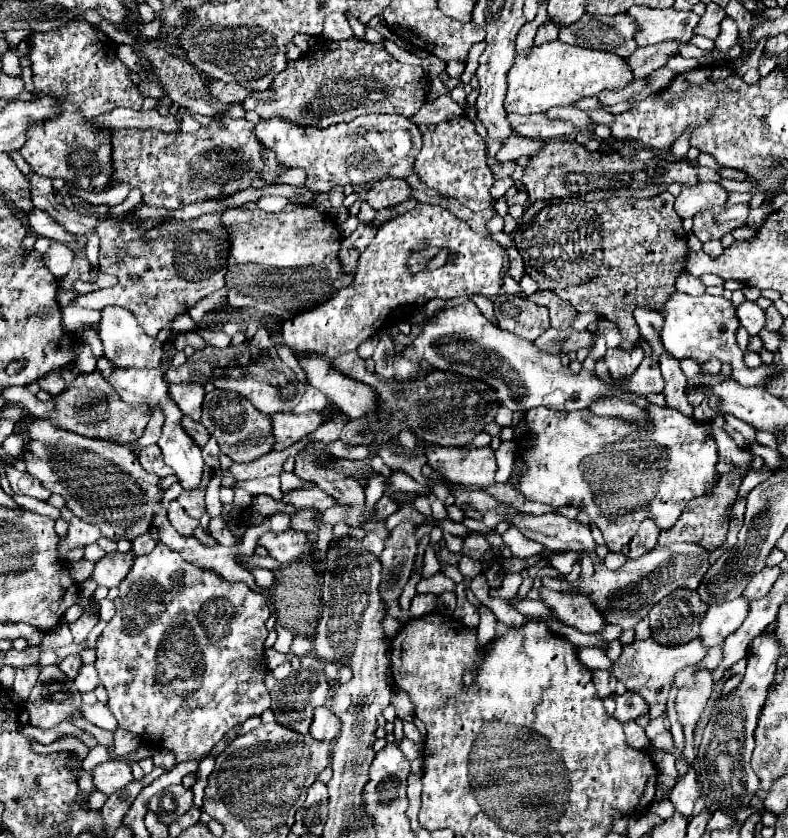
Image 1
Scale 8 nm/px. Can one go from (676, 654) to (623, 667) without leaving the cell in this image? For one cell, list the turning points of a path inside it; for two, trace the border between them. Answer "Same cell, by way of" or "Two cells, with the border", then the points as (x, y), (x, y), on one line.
Same cell, by way of (663, 659)

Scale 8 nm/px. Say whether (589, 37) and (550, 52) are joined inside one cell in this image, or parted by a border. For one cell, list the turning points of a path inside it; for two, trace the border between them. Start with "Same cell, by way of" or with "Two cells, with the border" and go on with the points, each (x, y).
Two cells, with the border (559, 40), (561, 40), (563, 43), (568, 43), (569, 45), (578, 45), (579, 47), (617, 53), (619, 57), (626, 58)

